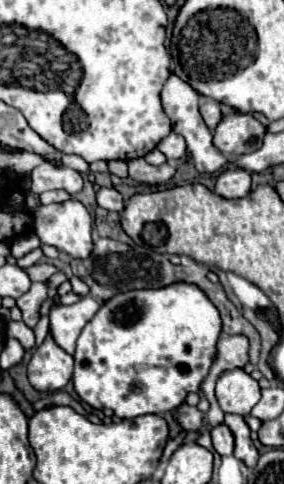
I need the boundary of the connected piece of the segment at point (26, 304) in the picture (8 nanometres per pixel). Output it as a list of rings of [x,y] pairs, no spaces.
[[[32,282],[32,288],[16,300],[16,304],[22,310],[24,322],[30,328],[36,326],[36,322],[40,318],[40,306],[42,306],[44,300],[48,300],[48,284],[46,282]]]

